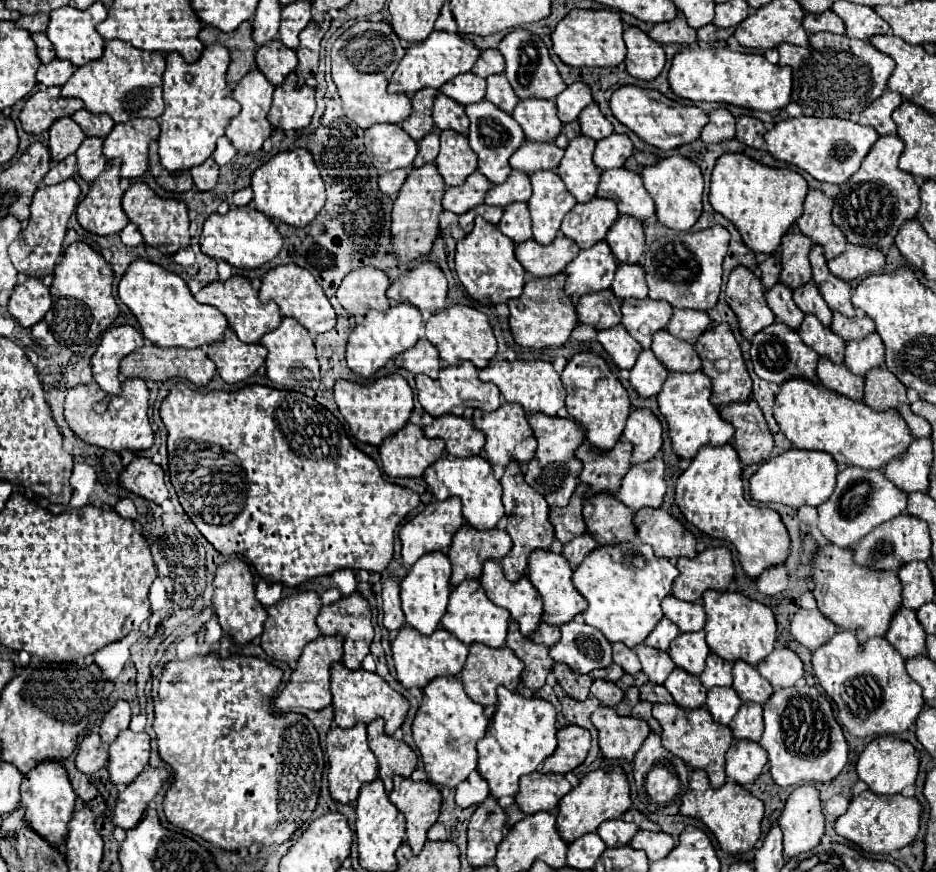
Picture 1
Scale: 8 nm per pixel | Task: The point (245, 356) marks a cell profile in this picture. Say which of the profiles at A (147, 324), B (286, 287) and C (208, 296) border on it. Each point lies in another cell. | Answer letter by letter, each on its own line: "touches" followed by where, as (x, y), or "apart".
A: touches (218, 341)
B: apart
C: touches (240, 338)

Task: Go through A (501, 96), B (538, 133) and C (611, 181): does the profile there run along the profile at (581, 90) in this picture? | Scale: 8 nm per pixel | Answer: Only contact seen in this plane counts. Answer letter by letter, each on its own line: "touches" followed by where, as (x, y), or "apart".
A: apart
B: touches (557, 113)
C: apart

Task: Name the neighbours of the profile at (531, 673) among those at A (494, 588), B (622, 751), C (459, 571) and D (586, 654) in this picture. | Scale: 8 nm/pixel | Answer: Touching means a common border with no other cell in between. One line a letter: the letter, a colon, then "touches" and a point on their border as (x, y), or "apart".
A: touches (519, 628)
B: apart
C: apart
D: touches (550, 656)

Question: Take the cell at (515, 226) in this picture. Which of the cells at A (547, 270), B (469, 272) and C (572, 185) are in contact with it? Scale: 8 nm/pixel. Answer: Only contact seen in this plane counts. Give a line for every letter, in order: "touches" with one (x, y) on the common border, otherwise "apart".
A: touches (523, 242)
B: touches (505, 235)
C: apart

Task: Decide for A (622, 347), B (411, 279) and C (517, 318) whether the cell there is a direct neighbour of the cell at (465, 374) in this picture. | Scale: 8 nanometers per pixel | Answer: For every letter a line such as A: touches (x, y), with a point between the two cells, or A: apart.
A: apart
B: apart
C: apart

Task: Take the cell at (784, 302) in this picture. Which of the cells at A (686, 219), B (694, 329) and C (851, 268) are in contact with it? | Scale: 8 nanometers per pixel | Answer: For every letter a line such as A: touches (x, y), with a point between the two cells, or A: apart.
A: apart
B: apart
C: apart

